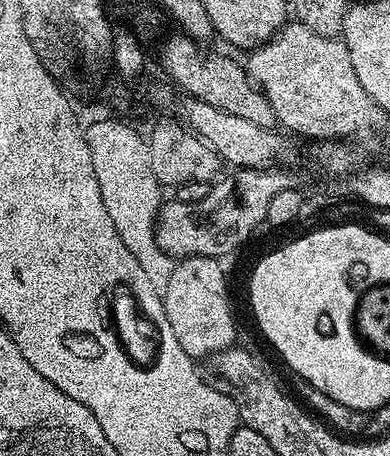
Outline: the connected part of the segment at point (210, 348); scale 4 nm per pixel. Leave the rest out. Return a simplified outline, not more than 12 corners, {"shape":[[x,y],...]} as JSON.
{"shape":[[220,262],[176,264],[163,289],[175,341],[191,357],[234,346]]}

